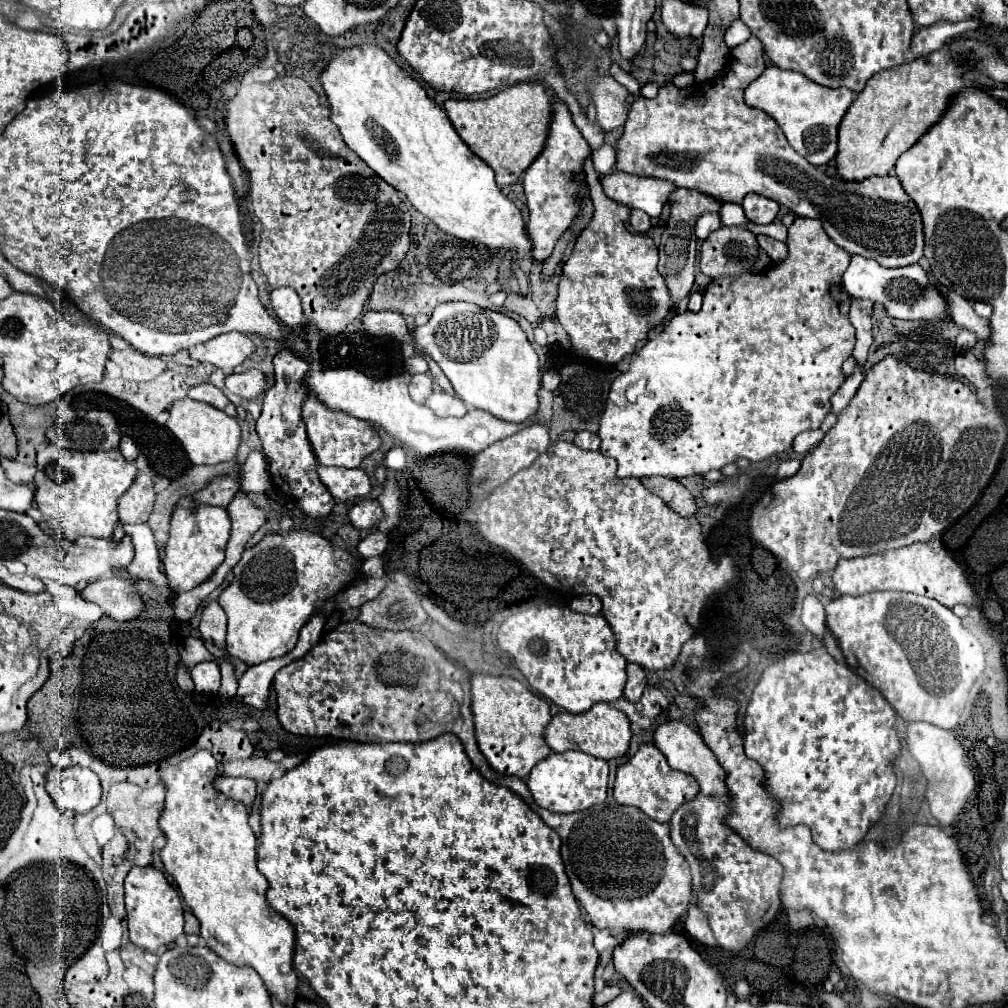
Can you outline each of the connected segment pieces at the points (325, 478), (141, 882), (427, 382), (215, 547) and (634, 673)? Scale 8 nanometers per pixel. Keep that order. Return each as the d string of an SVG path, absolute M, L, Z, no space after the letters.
M318 467L320 481L330 489L332 497L342 503L356 503L370 495L372 483L364 469L348 467Z
M132 867L124 879L124 893L126 893L126 921L130 929L130 941L142 951L156 953L160 947L172 945L178 935L184 933L184 919L182 919L182 901L176 889L166 881L162 871L156 867Z
M412 375L410 379L410 397L418 403L418 405L424 405L424 401L432 395L432 387L434 385L434 379L428 377L428 375Z
M184 497L172 513L170 537L164 549L164 569L168 581L172 583L172 589L176 593L182 593L208 581L224 561L224 549L228 539L230 539L230 517L226 509L198 505L194 503L192 497Z
M628 663L626 673L628 673L628 681L626 681L626 687L624 687L624 697L628 701L636 703L642 697L642 691L646 687L646 673L636 663Z

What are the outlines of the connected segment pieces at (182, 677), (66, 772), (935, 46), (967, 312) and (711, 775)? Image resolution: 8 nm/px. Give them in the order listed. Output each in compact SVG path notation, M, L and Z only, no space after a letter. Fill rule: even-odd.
M179 665L177 669L176 680L180 689L188 693L194 692L195 686L192 681L191 674L181 665Z
M72 765L62 771L54 769L46 789L56 801L58 809L72 813L84 813L96 807L102 793L98 775L78 765Z
M938 21L928 27L920 27L914 37L912 37L912 53L914 57L924 57L934 51L938 51L944 43L948 43L952 37L962 35L968 29L980 27L978 21L962 21L962 23L952 23L952 21Z
M944 287L944 291L948 291L948 299L952 299L952 321L958 327L974 331L982 341L986 341L988 339L988 319L978 317L974 313L972 305L966 299L962 299L960 295L956 295L954 291L950 291L946 287Z
M668 721L668 723L660 725L654 731L654 745L666 755L668 765L672 769L678 769L678 771L684 771L684 773L692 773L692 777L700 785L700 793L710 795L710 797L728 797L730 795L730 791L726 787L726 771L718 763L718 759L712 753L712 749L704 743L702 735L696 733L692 727L688 727L686 723Z

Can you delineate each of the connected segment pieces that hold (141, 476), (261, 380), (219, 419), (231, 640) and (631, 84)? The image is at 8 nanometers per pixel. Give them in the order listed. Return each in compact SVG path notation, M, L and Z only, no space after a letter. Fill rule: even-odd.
M138 471L130 489L118 499L118 515L122 523L146 523L156 493L152 491L152 477L144 471Z
M248 369L244 373L232 373L226 379L226 387L238 397L250 401L250 399L262 399L270 387L270 381L262 371Z
M178 399L168 409L170 417L166 421L166 427L176 435L176 439L182 443L184 451L188 453L190 461L194 465L216 465L222 461L228 461L236 455L240 445L240 425L234 417L228 417L220 409L194 401L194 399Z
M290 531L288 535L266 535L258 545L246 549L242 559L234 567L234 581L222 591L220 605L228 615L228 639L226 651L228 655L240 659L248 667L258 665L268 659L278 659L290 653L298 641L300 629L306 625L310 615L320 609L332 595L336 595L342 587L354 581L354 563L348 551L334 549L326 539L314 535L310 531Z
M616 67L612 69L612 75L614 75L620 83L624 83L632 95L636 95L636 97L640 95L640 83L638 83L632 75L626 75L622 69L616 69Z

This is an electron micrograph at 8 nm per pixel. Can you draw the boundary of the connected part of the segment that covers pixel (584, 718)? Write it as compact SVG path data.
M608 703L594 705L590 711L572 715L572 713L558 713L552 717L548 729L546 729L546 743L550 745L552 751L562 753L562 751L582 751L592 757L610 761L610 759L620 759L628 751L632 731L630 731L630 719L614 709Z

